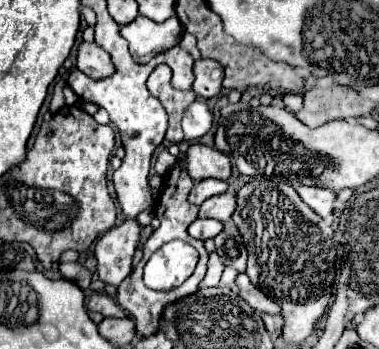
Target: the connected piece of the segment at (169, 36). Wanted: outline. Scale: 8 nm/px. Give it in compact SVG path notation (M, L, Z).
M138 16L134 22L120 28L122 38L130 44L132 58L154 58L156 54L176 46L180 42L180 32L178 16L172 16L162 24Z

